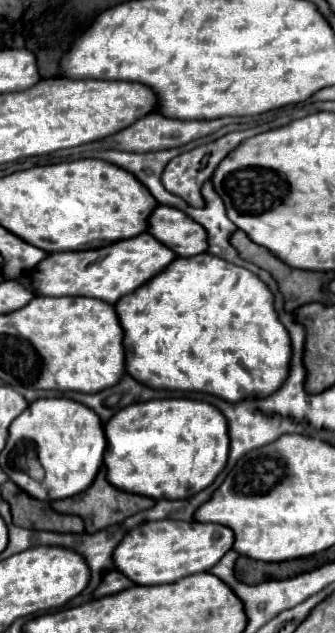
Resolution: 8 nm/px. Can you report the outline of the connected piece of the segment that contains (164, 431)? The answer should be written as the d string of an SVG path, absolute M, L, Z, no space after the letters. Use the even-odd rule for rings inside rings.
M162 398L138 402L122 408L106 422L108 448L104 452L104 464L108 468L108 482L116 488L148 498L182 500L208 488L228 462L230 436L224 414L208 402L188 398Z

